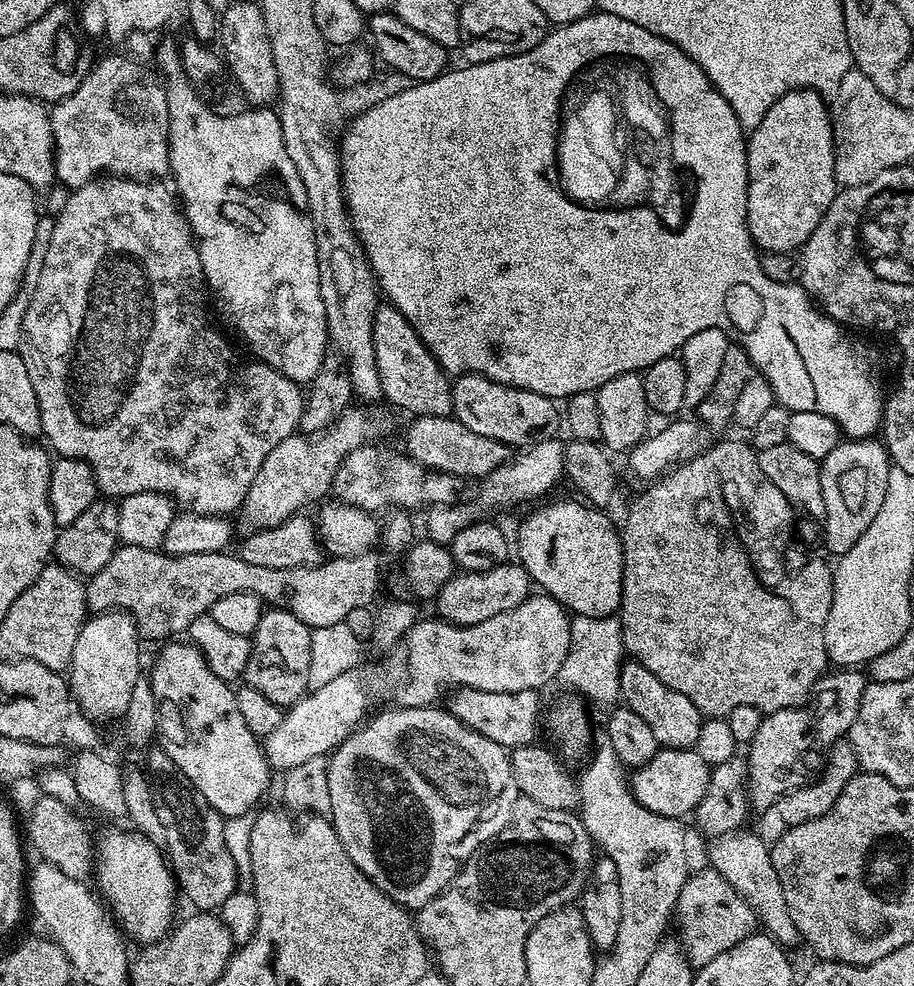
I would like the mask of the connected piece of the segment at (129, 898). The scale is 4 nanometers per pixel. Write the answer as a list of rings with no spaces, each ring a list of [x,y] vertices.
[[[135,830],[127,831],[108,832],[101,840],[99,837],[98,851],[94,856],[94,881],[96,880],[97,884],[95,887],[129,941],[137,940],[140,944],[159,945],[174,927],[172,915],[176,912],[176,896],[178,900],[176,877],[172,874],[161,845],[155,839],[143,836]]]

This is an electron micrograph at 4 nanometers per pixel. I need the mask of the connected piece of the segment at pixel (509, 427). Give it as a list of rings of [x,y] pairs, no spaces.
[[[465,372],[464,375],[455,377],[452,380],[452,397],[454,398],[454,406],[452,407],[452,415],[455,416],[458,422],[462,422],[462,426],[468,427],[470,430],[474,430],[474,434],[483,434],[485,438],[494,438],[494,442],[502,442],[508,445],[512,450],[527,450],[533,448],[538,442],[543,440],[551,440],[557,435],[556,431],[562,428],[562,412],[558,407],[557,401],[553,400],[551,396],[543,396],[538,394],[534,390],[526,390],[525,388],[515,388],[509,384],[503,384],[502,382],[494,382],[490,378],[485,376],[479,376],[477,372]]]

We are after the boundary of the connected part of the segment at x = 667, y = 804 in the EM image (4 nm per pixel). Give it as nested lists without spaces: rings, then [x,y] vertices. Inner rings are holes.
[[[660,748],[650,762],[635,769],[630,776],[632,797],[646,806],[654,814],[668,816],[671,820],[680,820],[684,815],[695,813],[706,794],[710,782],[710,766],[698,758],[692,748]]]

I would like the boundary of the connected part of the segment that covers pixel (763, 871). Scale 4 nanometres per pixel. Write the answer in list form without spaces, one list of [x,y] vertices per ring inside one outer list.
[[[737,830],[722,834],[711,841],[708,848],[707,863],[734,886],[734,890],[750,906],[750,910],[758,921],[759,927],[771,936],[777,944],[801,943],[798,926],[794,926],[794,918],[786,910],[786,894],[782,894],[782,882],[778,882],[778,870],[774,870],[772,849],[769,841],[755,836],[749,830]]]

